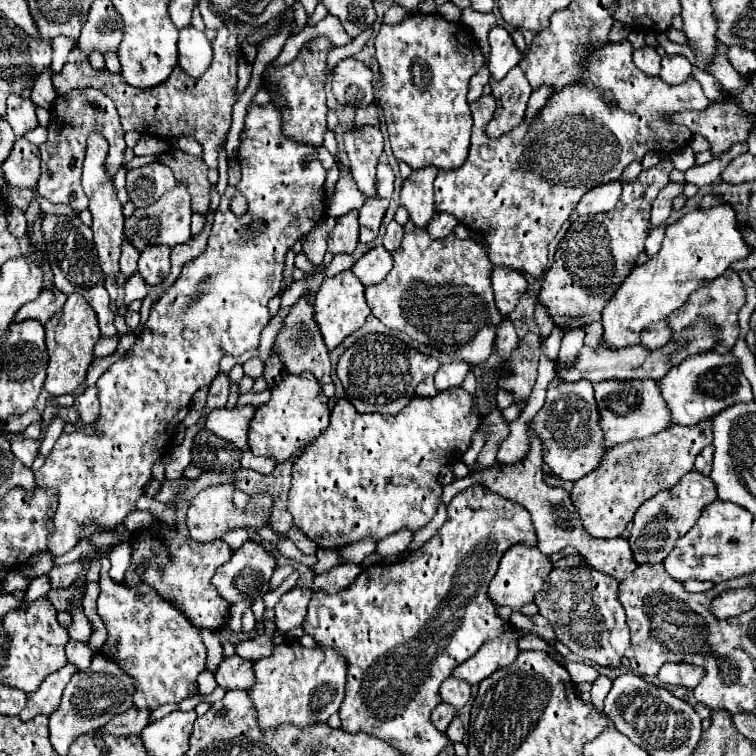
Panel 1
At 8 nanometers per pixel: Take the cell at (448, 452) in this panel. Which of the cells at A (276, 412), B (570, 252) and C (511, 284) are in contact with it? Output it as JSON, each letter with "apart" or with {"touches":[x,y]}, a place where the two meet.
{"A":{"touches":[318,435]},"B":"apart","C":"apart"}

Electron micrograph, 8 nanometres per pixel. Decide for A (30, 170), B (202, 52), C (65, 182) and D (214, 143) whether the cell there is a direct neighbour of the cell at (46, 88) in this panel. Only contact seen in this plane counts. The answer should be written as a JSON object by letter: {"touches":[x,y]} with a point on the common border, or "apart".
{"A":"apart","B":"apart","C":{"touches":[52,101]},"D":{"touches":[52,85]}}

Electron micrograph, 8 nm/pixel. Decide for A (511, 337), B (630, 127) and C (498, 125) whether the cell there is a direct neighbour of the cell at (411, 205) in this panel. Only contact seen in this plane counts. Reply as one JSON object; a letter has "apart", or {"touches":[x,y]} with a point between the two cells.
{"A":"apart","B":{"touches":[433,192]},"C":"apart"}

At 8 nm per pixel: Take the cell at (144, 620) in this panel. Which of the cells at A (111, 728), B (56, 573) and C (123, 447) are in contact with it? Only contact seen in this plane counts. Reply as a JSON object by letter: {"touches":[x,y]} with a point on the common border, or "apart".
{"A":{"touches":[141,709]},"B":{"touches":[67,564]},"C":{"touches":[70,550]}}

